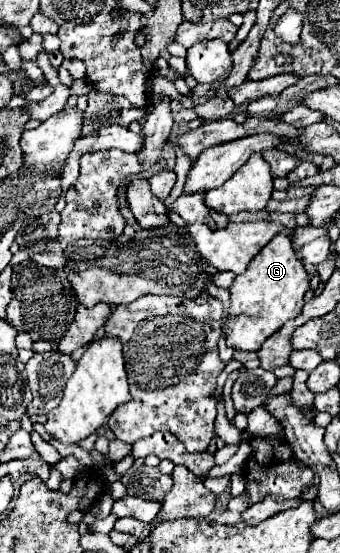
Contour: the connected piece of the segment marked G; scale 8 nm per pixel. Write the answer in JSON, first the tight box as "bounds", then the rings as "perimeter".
{"bounds":[222,234,306,352],"perimeter":[[[278,234],[250,260],[248,270],[236,276],[230,286],[230,308],[226,310],[228,322],[222,328],[226,346],[242,352],[258,352],[266,338],[280,330],[290,318],[300,316],[306,290],[306,268],[296,258],[290,236]]]}

